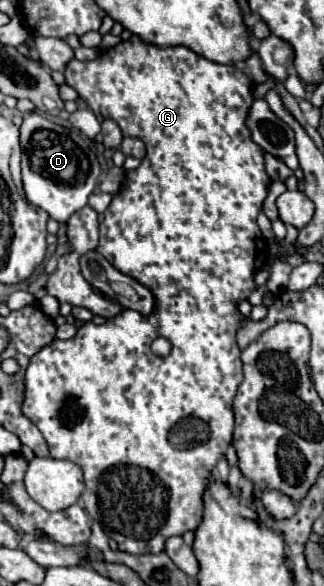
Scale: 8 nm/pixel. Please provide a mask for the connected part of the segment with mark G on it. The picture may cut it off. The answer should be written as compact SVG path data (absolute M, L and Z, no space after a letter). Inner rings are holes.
M132 36L114 48L104 50L94 60L76 60L72 58L64 70L66 84L72 86L80 98L84 98L94 114L102 114L104 118L114 120L124 136L140 138L146 144L146 158L140 162L136 170L126 172L120 194L114 194L108 210L104 212L104 222L100 224L100 242L98 252L116 266L126 276L132 276L142 285L146 286L155 297L155 309L152 314L142 316L140 312L120 312L114 318L108 318L104 324L92 324L86 322L74 338L70 340L54 340L50 346L40 350L36 358L32 358L28 370L26 370L26 400L22 406L22 412L26 418L30 418L38 430L42 432L44 440L48 442L50 456L58 460L70 460L76 462L84 472L84 506L86 512L102 524L104 532L118 542L118 548L128 554L158 554L164 550L164 544L170 536L182 536L184 532L194 532L202 522L202 494L210 484L212 472L218 464L218 460L226 454L226 448L232 440L234 430L234 412L232 412L232 400L240 386L242 378L242 362L240 362L240 348L236 344L236 332L244 326L246 316L240 314L238 304L242 300L248 300L248 296L258 288L254 282L254 274L260 268L260 260L266 262L268 258L268 244L260 234L260 228L256 224L256 216L262 210L262 202L266 198L270 176L264 170L264 150L256 146L248 138L248 128L244 126L244 118L248 114L248 106L252 106L252 82L248 76L244 76L236 66L224 66L216 64L212 60L206 60L204 56L192 52L186 46L174 46L174 48L156 48L152 44L142 42L138 36ZM156 336L164 336L172 344L172 352L166 358L154 356L150 352L150 344Z

